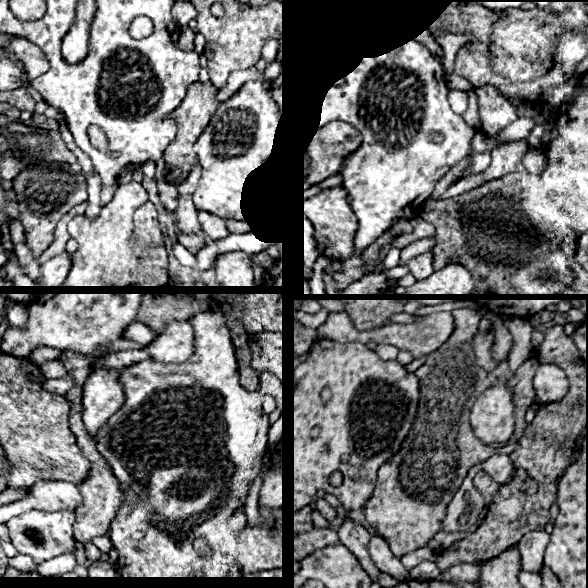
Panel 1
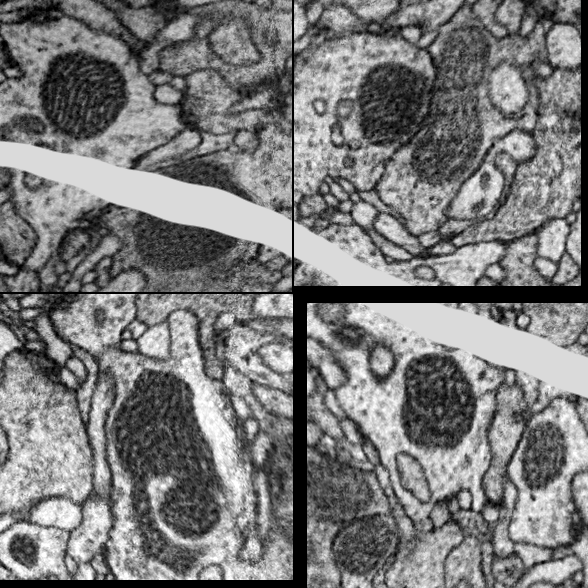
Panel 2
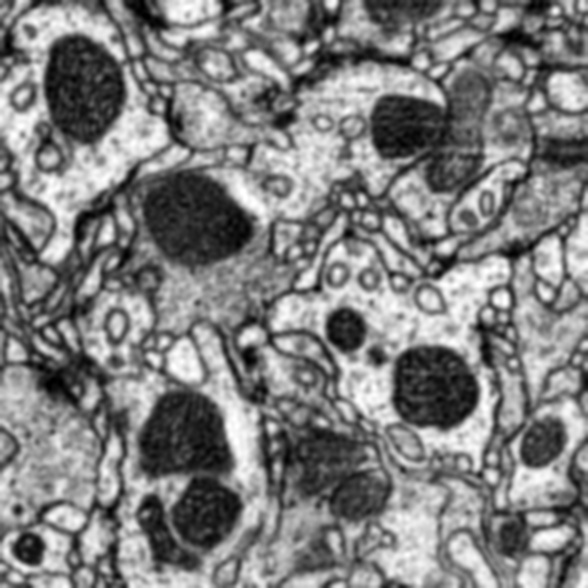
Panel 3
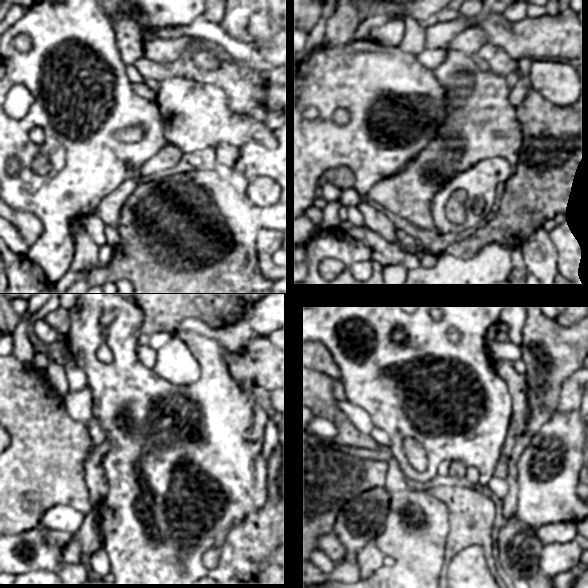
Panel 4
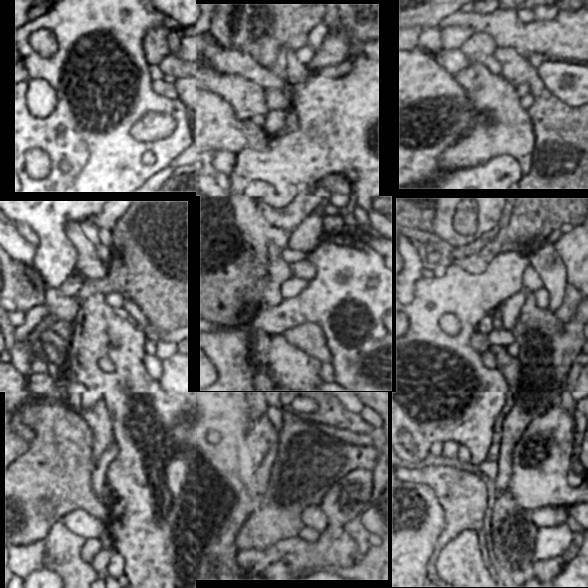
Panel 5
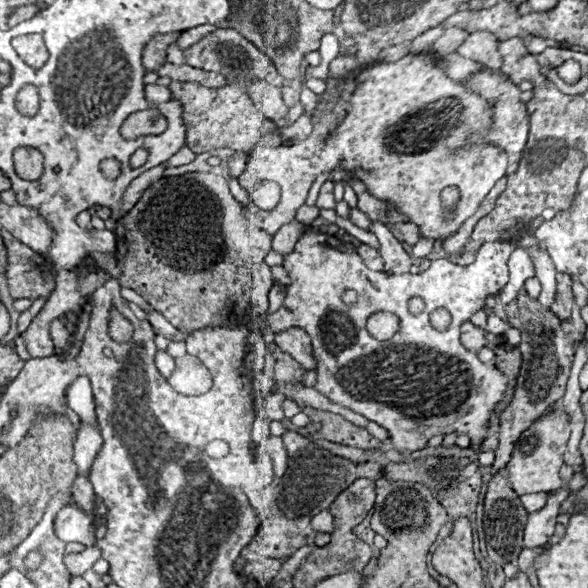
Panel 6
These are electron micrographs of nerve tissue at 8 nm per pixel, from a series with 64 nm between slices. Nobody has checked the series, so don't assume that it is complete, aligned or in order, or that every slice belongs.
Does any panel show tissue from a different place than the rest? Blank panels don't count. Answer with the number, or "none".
none

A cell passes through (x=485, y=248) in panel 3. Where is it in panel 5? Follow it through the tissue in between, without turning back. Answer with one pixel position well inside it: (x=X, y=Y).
(x=573, y=145)

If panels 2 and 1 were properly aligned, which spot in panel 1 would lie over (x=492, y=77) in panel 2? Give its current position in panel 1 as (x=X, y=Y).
(x=478, y=408)

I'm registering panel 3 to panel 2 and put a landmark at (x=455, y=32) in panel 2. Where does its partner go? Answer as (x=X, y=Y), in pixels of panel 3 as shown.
(x=460, y=70)

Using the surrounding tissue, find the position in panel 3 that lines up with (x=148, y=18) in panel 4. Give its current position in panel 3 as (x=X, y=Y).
(x=156, y=19)

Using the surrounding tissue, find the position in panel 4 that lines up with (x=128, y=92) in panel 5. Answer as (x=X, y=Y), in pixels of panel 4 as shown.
(x=105, y=94)

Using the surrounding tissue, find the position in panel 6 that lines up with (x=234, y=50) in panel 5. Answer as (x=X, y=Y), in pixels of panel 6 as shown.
(x=257, y=51)

